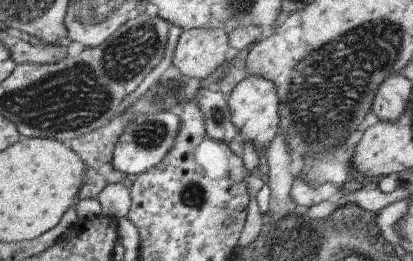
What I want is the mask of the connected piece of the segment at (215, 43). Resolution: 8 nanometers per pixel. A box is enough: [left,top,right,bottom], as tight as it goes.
[173,29,231,80]

